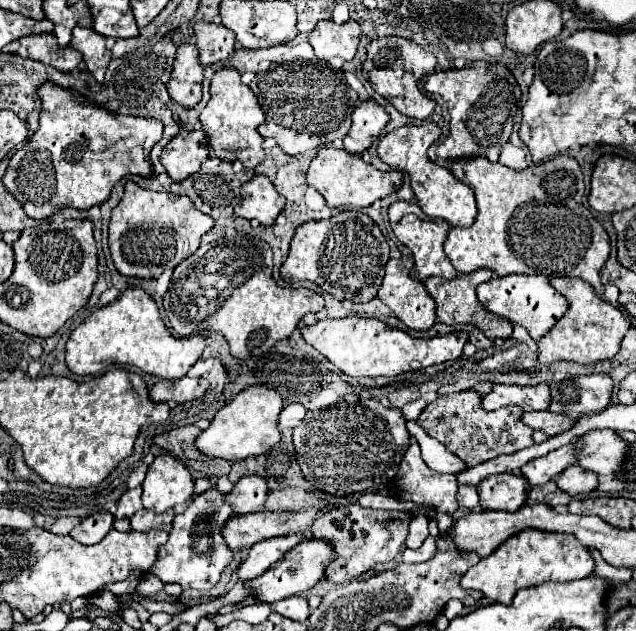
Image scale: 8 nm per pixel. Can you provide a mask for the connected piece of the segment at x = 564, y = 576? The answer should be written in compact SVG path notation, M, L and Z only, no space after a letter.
M525 529L513 537L509 537L503 545L499 545L489 557L481 559L475 567L471 567L463 579L461 587L477 589L491 601L509 605L515 593L523 587L535 587L545 581L573 581L591 575L595 561L585 545L581 545L569 533L547 533L539 529Z

